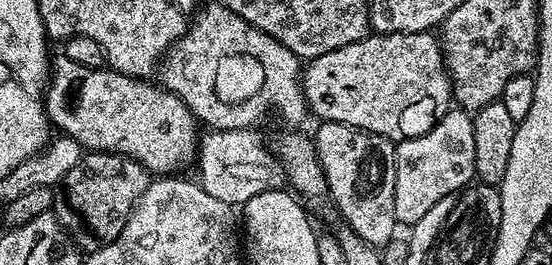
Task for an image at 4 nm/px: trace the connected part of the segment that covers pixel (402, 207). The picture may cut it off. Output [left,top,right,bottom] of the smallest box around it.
[394,107,475,227]

